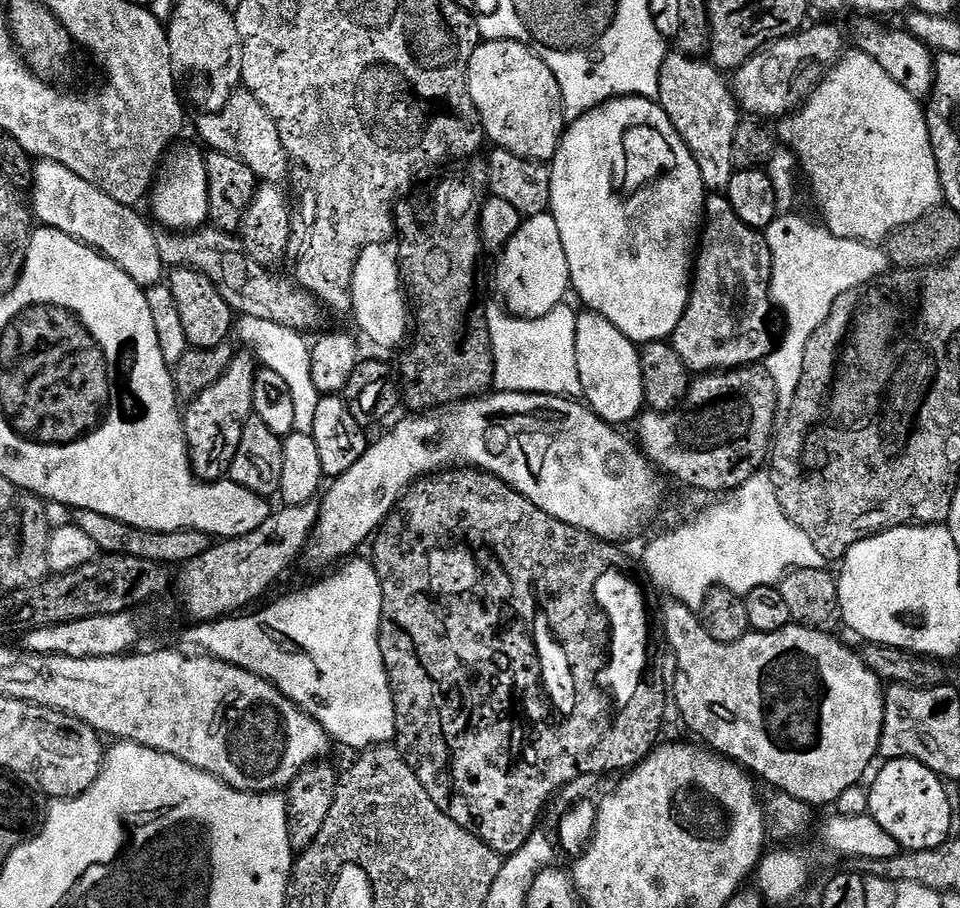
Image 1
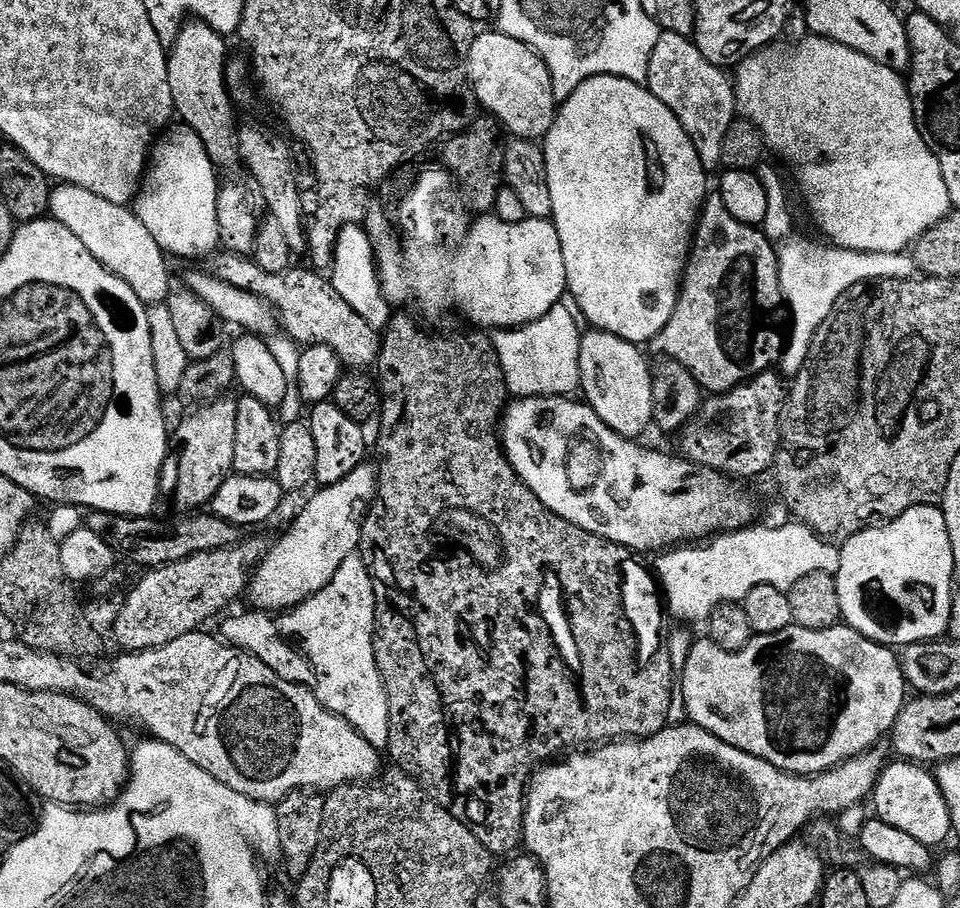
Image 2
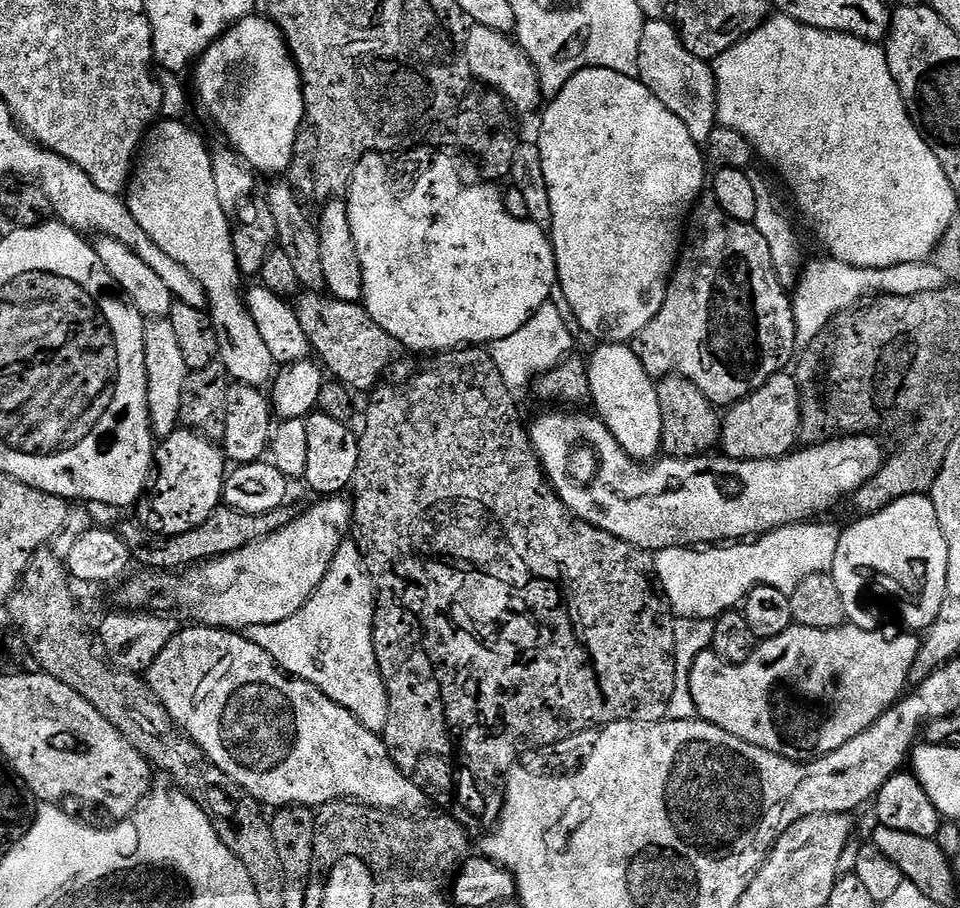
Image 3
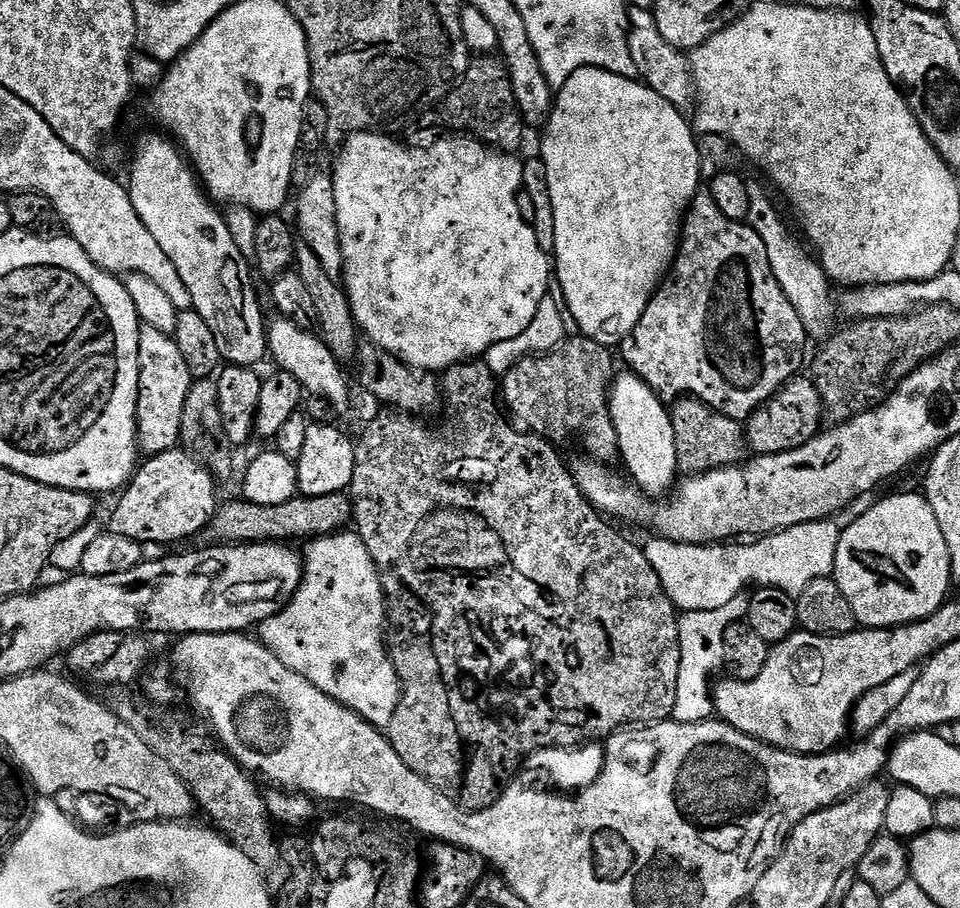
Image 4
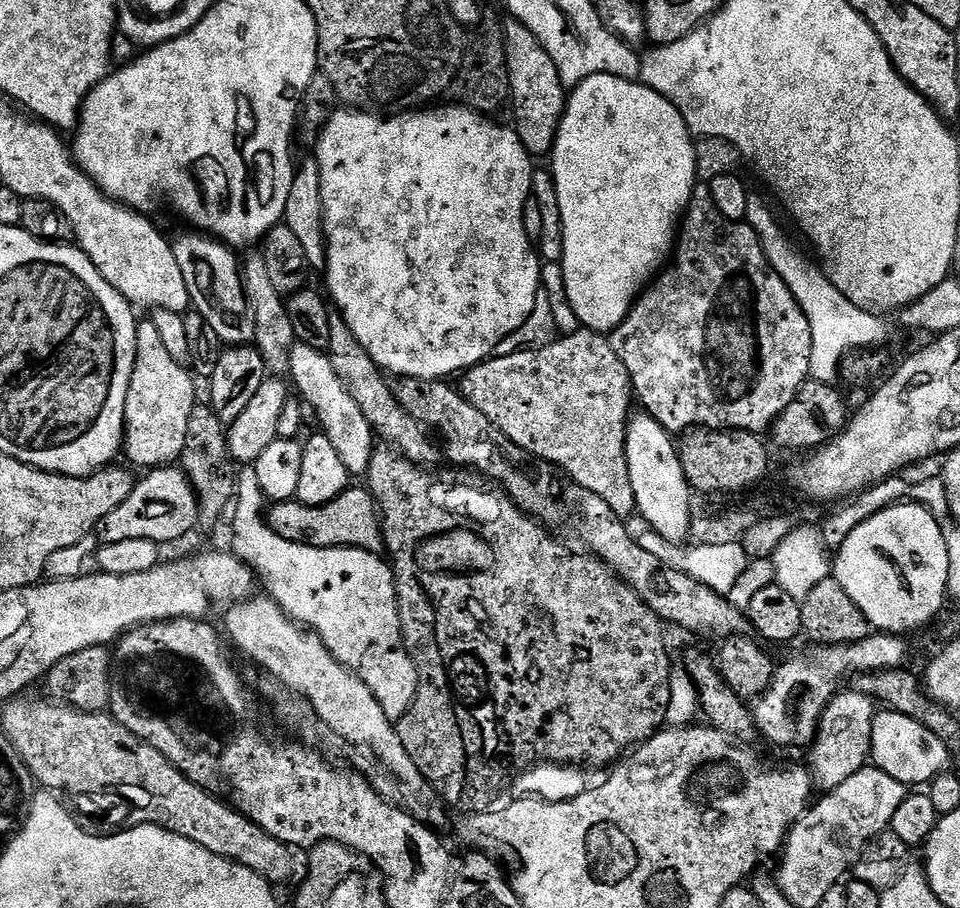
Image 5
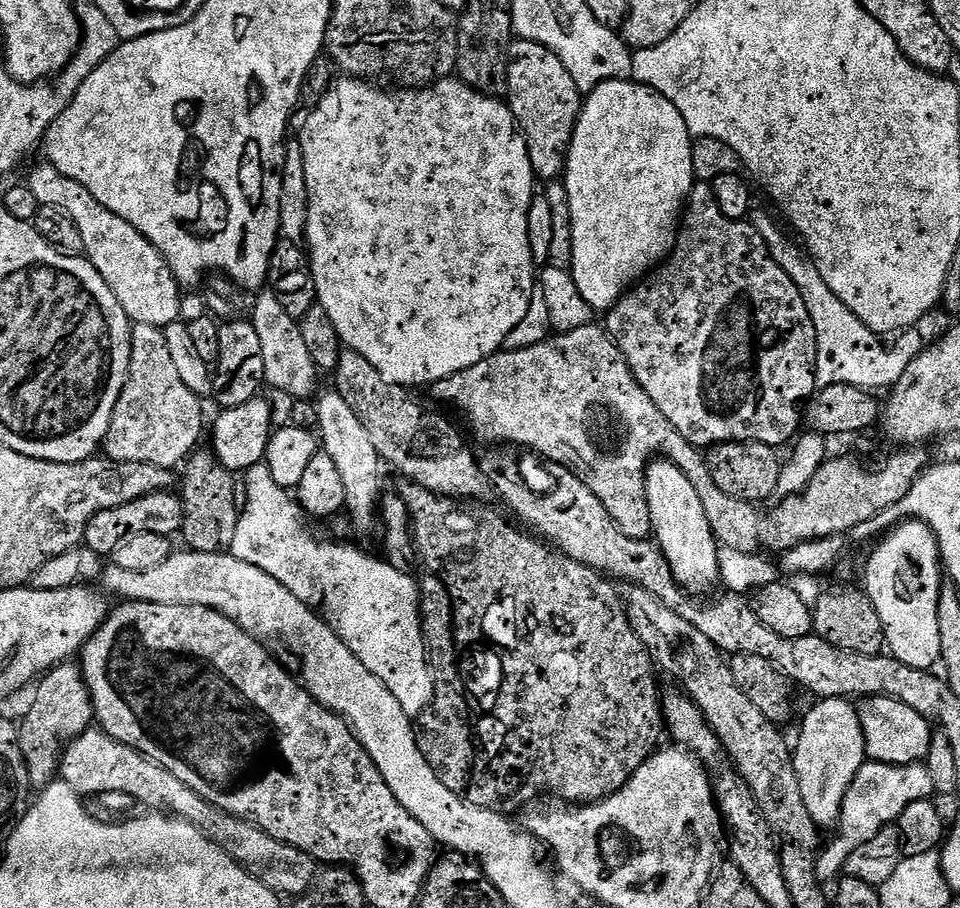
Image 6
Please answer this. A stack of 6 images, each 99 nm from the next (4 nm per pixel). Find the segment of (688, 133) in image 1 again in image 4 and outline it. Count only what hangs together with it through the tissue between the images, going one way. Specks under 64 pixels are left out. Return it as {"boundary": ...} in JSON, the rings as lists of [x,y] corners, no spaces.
{"boundary":[[[632,8],[628,14],[628,45],[634,58],[634,66],[638,66],[638,77],[652,88],[666,102],[670,102],[679,112],[691,113],[698,103],[696,79],[692,76],[692,65],[689,57],[680,49],[670,46],[662,34],[658,34],[656,17],[649,9]]]}

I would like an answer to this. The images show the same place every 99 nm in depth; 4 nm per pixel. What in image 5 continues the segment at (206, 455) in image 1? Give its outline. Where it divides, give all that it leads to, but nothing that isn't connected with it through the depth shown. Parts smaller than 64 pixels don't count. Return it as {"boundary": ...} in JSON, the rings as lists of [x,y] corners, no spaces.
{"boundary":[[[165,466],[153,468],[141,475],[126,502],[122,502],[122,506],[114,506],[114,510],[110,510],[106,518],[96,523],[94,535],[100,544],[127,542],[129,538],[146,538],[153,540],[155,544],[167,546],[171,540],[180,540],[187,532],[194,531],[199,520],[200,507],[188,475],[179,466]]]}

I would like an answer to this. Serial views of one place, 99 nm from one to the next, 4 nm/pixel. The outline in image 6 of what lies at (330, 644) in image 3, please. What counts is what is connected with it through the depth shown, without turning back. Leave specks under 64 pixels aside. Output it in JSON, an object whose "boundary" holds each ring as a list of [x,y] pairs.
{"boundary":[[[261,462],[250,466],[242,476],[243,497],[238,530],[234,530],[234,542],[230,554],[234,558],[242,558],[242,562],[250,562],[250,566],[258,566],[258,570],[266,570],[270,578],[278,578],[294,598],[302,603],[311,605],[316,596],[316,588],[324,599],[323,615],[329,624],[336,629],[340,639],[346,647],[355,649],[360,635],[364,632],[364,620],[360,616],[380,616],[380,681],[402,702],[402,710],[410,717],[417,717],[433,703],[436,682],[428,663],[428,651],[425,648],[423,624],[420,621],[420,586],[413,577],[406,572],[394,570],[387,559],[375,560],[364,552],[344,544],[348,542],[332,542],[336,544],[319,544],[314,537],[299,524],[301,509],[297,501],[290,495],[289,489],[279,488],[274,482],[274,474],[270,474],[270,466]]]}

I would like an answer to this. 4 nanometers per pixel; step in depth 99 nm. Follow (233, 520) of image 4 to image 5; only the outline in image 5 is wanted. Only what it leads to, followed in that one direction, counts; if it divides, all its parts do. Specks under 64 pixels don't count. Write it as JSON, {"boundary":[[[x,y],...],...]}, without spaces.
{"boundary":[[[349,486],[334,502],[306,506],[298,499],[276,502],[267,509],[270,530],[295,544],[311,548],[361,548],[377,554],[385,551],[384,530],[380,527],[380,509],[367,487]]]}

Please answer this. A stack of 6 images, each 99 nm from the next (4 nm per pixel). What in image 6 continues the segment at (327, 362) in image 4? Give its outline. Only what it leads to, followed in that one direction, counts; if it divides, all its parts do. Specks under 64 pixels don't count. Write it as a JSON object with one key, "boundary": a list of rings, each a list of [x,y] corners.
{"boundary":[[[335,390],[321,391],[315,397],[314,403],[318,410],[318,440],[322,451],[330,454],[335,463],[338,474],[342,477],[342,487],[346,489],[346,516],[353,525],[368,528],[378,520],[378,505],[382,500],[382,487],[380,488],[380,467],[382,461],[378,450],[374,450],[374,441],[362,426],[358,414],[346,406],[346,398]]]}

